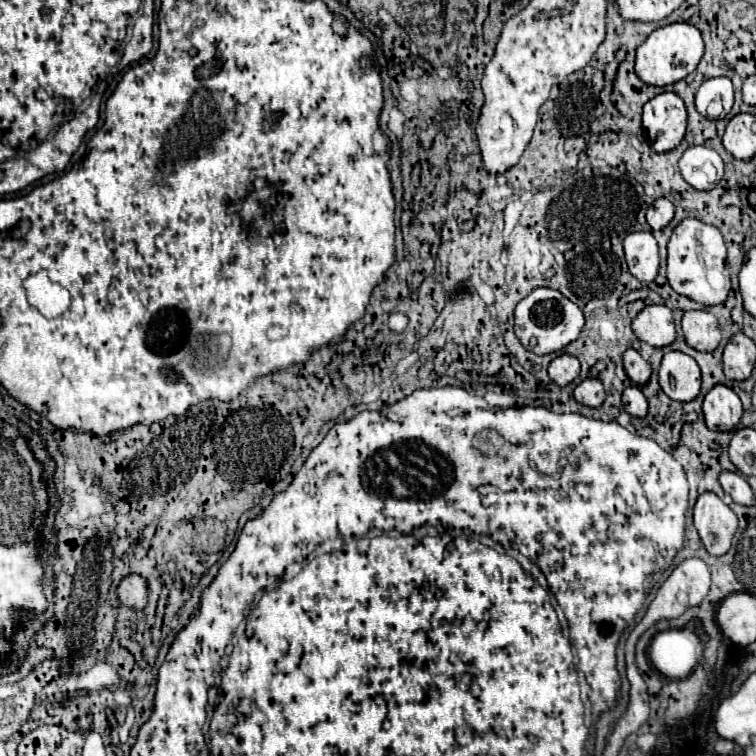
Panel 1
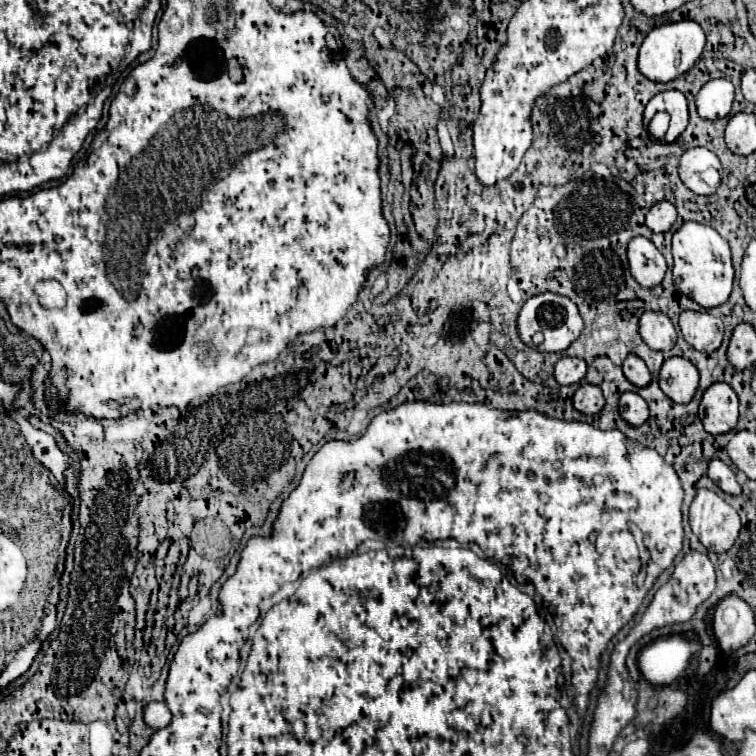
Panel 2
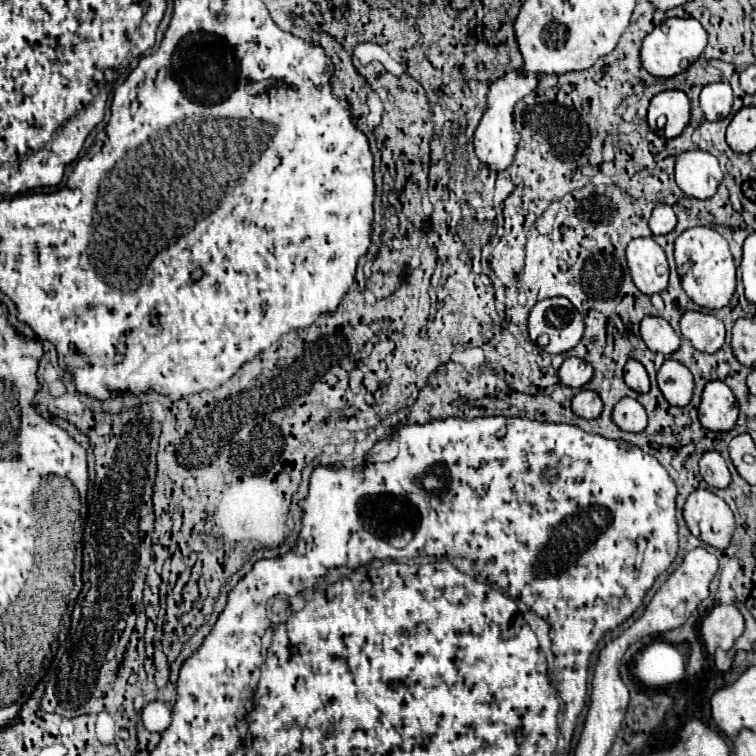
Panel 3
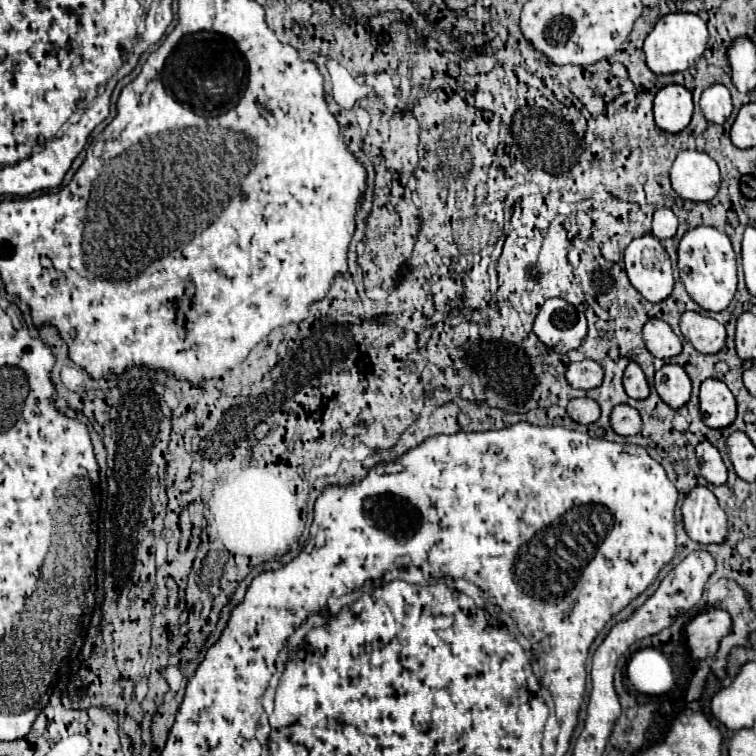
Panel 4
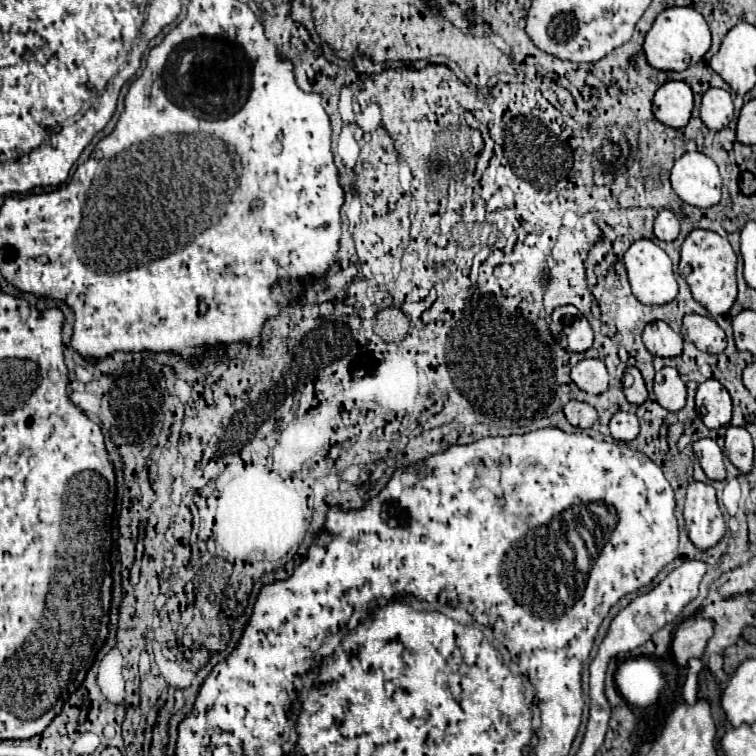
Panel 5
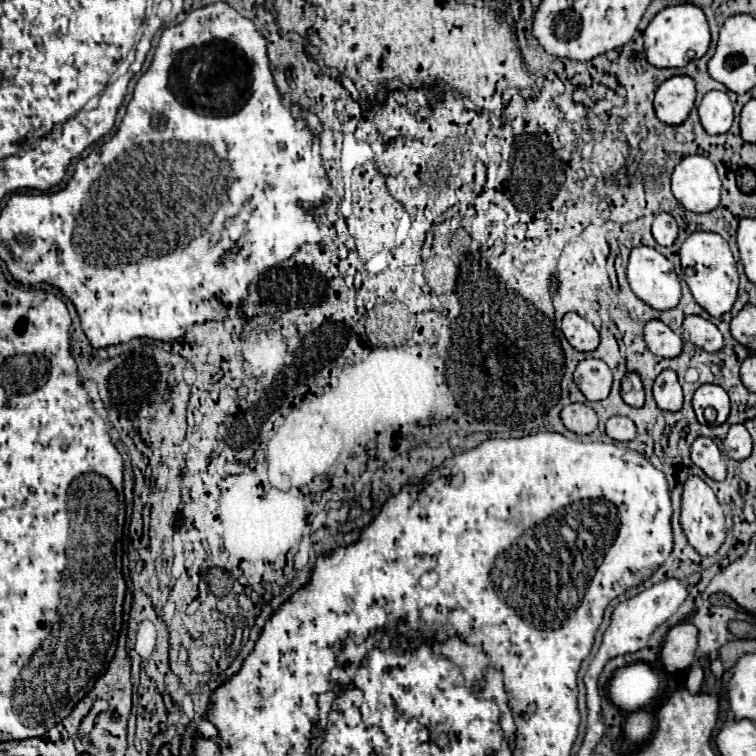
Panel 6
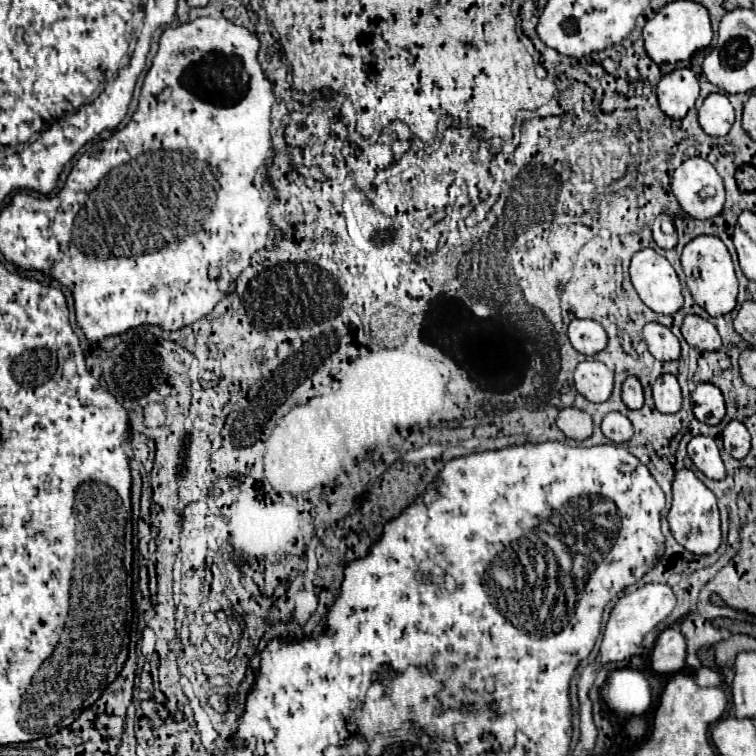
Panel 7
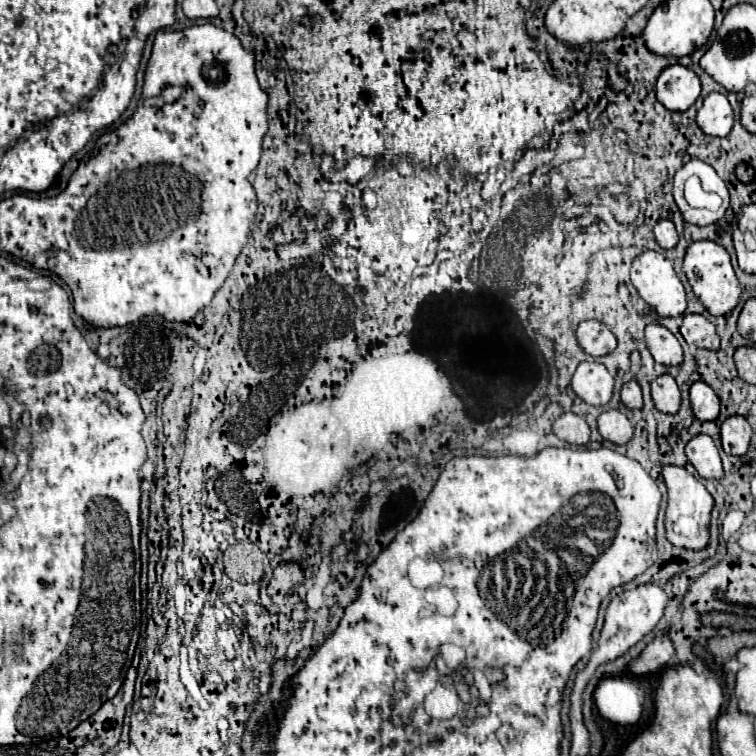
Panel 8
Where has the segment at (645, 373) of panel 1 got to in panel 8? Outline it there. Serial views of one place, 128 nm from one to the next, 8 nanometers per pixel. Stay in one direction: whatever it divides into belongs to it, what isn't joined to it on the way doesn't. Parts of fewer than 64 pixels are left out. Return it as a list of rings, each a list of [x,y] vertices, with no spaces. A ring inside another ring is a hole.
[[[630,380],[628,384],[624,384],[620,394],[622,394],[622,402],[626,408],[630,408],[630,410],[642,408],[642,390],[636,380]]]

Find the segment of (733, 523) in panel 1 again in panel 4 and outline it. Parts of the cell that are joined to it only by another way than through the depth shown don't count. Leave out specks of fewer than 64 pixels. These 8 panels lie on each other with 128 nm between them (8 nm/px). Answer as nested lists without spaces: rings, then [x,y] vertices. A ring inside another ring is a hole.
[[[694,486],[682,504],[686,534],[700,544],[722,544],[726,538],[726,514],[706,486]]]

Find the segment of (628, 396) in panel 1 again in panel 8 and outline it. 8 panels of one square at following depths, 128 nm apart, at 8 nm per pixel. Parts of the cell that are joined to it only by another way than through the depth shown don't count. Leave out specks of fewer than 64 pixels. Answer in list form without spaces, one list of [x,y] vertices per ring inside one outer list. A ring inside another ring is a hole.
[[[608,410],[598,416],[598,430],[612,444],[626,444],[632,438],[632,424],[620,410]]]

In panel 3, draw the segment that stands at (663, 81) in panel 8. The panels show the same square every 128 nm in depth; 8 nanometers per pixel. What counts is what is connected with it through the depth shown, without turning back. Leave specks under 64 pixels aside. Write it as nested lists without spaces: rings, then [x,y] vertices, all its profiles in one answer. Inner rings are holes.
[[[666,90],[656,94],[650,100],[650,110],[648,110],[648,124],[652,130],[656,130],[664,138],[676,138],[682,134],[682,130],[690,122],[690,100],[684,92],[680,90]],[[658,116],[666,116],[666,126],[658,130],[656,120]]]

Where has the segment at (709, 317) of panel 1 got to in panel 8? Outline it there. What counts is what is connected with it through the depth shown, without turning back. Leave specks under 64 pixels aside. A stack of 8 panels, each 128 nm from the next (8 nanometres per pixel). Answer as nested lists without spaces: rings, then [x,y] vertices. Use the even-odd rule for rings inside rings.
[[[686,314],[684,322],[680,326],[680,332],[690,346],[708,348],[708,350],[720,348],[720,338],[716,334],[716,326],[700,314]]]

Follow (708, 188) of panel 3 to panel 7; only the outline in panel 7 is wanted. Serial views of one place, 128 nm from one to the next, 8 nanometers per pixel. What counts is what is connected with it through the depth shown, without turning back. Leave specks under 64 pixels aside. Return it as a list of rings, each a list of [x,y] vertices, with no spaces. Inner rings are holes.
[[[698,156],[688,158],[674,170],[674,176],[670,182],[672,182],[672,194],[676,196],[684,212],[688,212],[692,218],[708,220],[722,212],[726,190],[724,190],[724,182],[720,180],[718,172],[710,162]],[[702,186],[714,186],[714,188],[720,188],[720,192],[716,192],[714,198],[700,200],[696,196],[696,190]]]

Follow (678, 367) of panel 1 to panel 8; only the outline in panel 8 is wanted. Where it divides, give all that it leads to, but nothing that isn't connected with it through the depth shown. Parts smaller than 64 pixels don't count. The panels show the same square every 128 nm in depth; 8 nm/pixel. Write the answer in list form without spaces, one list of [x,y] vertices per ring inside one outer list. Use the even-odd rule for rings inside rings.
[[[668,374],[658,376],[652,382],[652,400],[660,412],[676,414],[680,408],[680,390],[676,386],[676,380]]]

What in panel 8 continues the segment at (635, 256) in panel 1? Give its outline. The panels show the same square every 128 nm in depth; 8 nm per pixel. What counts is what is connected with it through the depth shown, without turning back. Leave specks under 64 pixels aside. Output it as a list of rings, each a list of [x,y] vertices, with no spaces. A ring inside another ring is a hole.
[[[644,252],[632,262],[632,284],[658,316],[680,316],[686,310],[686,290],[672,260],[658,252]]]

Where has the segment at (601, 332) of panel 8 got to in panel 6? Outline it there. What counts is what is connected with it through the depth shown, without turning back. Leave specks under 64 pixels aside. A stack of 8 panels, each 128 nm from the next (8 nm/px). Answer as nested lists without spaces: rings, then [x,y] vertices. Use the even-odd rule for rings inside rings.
[[[568,312],[562,318],[562,332],[578,352],[594,352],[600,344],[600,332],[582,316]]]

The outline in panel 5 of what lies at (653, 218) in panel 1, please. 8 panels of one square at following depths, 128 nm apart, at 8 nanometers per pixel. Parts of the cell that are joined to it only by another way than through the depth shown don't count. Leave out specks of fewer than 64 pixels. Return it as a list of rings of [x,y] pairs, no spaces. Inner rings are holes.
[[[660,210],[656,216],[656,222],[654,222],[656,238],[662,242],[672,242],[672,240],[676,240],[678,232],[680,232],[678,218],[670,210]]]

